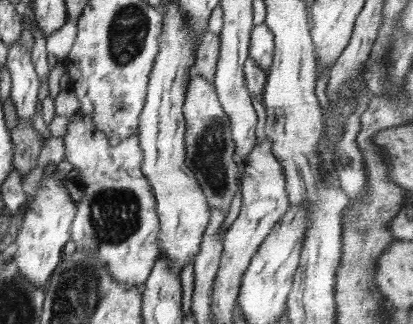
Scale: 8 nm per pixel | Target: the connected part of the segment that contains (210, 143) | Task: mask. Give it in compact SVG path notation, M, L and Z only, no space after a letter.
M192 74L190 77L183 114L186 122L184 136L186 166L194 171L194 176L200 183L209 206L228 212L238 192L238 165L233 158L236 145L231 138L230 118L220 104L214 84L208 82L204 76Z

